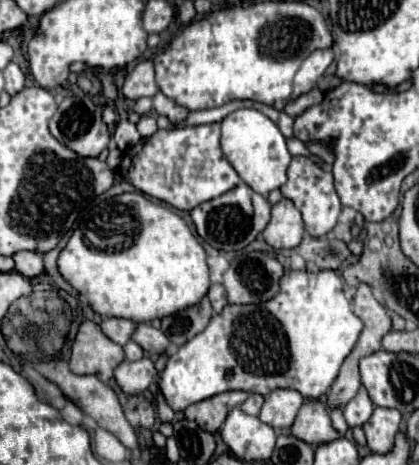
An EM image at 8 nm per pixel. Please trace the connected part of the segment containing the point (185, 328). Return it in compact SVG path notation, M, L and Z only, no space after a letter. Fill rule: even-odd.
M202 297L202 301L198 305L186 307L170 317L164 317L162 319L162 333L166 333L166 337L170 339L170 343L174 347L180 347L208 325L212 313L214 311L212 311L208 297Z

